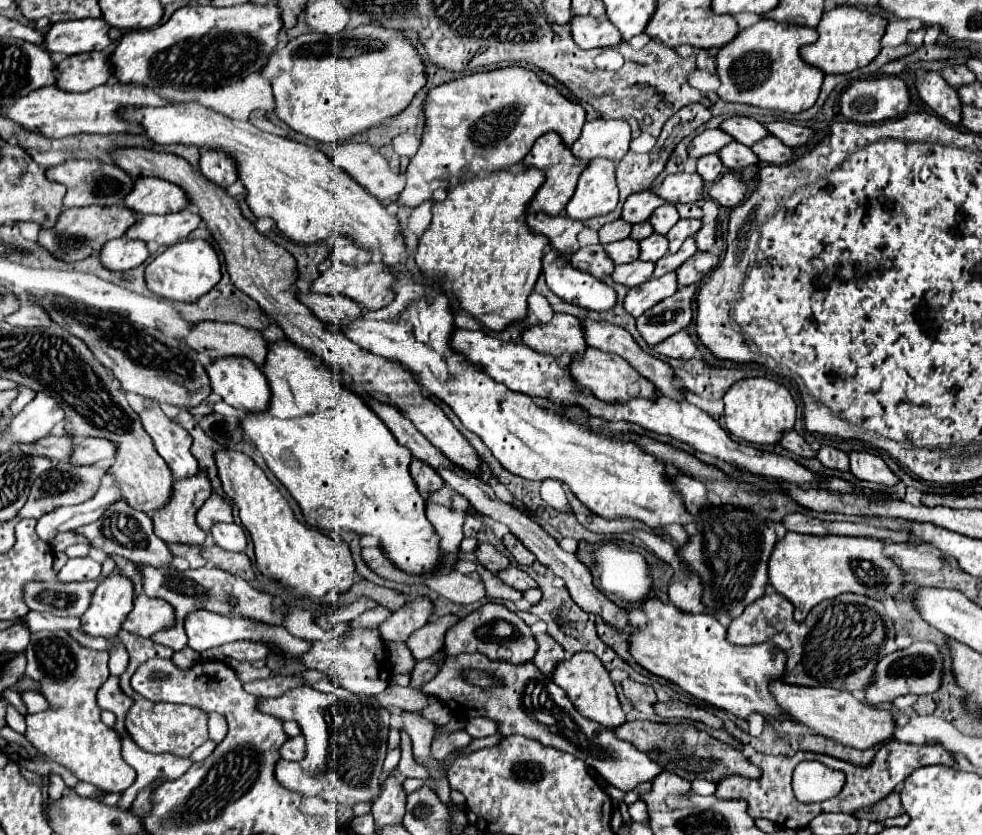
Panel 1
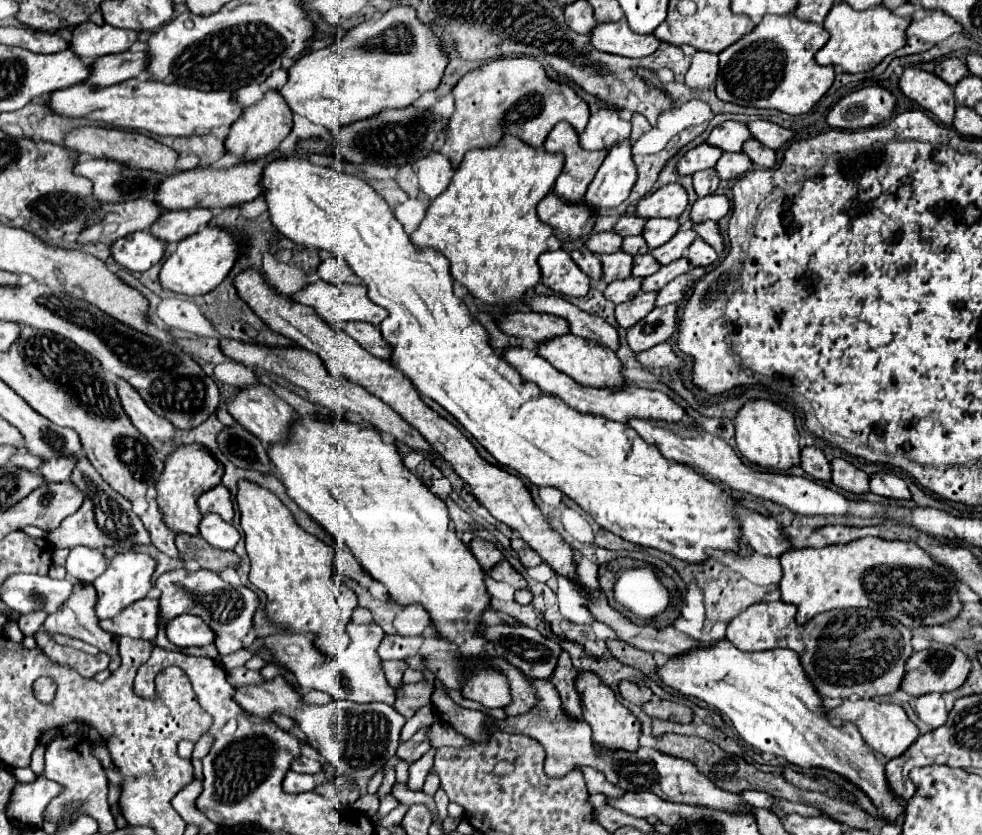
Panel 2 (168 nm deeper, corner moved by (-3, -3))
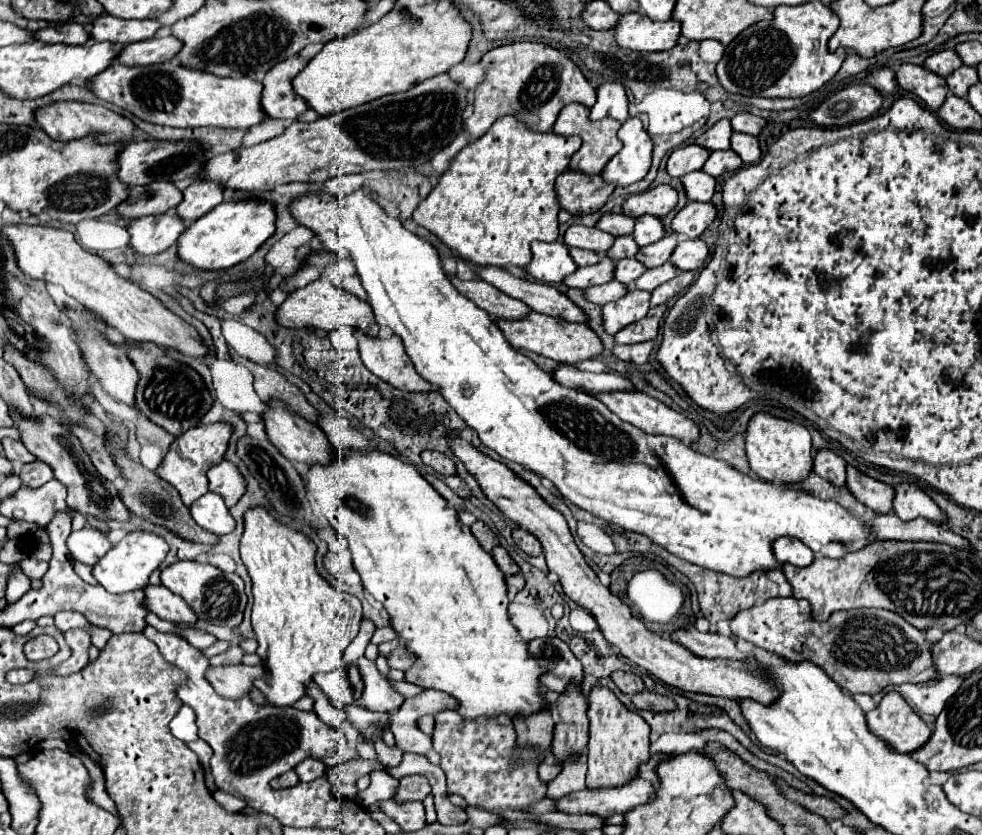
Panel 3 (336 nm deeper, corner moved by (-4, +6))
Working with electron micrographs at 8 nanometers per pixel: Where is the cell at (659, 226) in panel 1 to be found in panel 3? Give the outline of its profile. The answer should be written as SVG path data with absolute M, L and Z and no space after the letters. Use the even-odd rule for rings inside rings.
M641 215L641 217L635 221L633 237L637 239L637 245L639 245L639 247L651 245L651 243L659 241L663 235L665 235L663 221L657 219L655 215Z

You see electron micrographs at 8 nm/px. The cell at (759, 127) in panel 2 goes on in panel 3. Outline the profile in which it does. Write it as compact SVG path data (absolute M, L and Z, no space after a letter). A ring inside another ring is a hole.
M739 113L731 119L733 131L739 133L749 133L749 135L759 135L761 129L767 125L767 121L763 117L757 117L753 113Z

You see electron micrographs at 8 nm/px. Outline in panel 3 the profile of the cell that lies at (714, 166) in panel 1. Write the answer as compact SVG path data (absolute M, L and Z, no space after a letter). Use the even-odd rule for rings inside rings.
M693 171L681 181L685 185L689 201L711 201L715 193L715 177L711 177L705 171Z

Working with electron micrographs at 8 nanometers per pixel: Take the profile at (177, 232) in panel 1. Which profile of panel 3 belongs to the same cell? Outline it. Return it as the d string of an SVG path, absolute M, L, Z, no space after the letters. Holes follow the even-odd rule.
M191 183L183 191L183 201L175 207L175 213L185 223L197 221L205 213L209 213L213 207L217 207L223 201L221 187L213 187L213 183Z

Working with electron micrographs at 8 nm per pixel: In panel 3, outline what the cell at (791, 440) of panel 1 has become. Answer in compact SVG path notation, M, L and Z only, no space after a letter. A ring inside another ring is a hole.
M831 449L817 451L813 471L837 487L845 485L845 461L837 453L833 453Z

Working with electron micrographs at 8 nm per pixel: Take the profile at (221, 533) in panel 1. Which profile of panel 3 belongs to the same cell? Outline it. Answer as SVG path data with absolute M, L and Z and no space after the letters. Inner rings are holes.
M205 493L193 507L189 509L191 517L207 531L223 537L235 529L235 519L231 517L229 509L225 507L223 499L217 493Z

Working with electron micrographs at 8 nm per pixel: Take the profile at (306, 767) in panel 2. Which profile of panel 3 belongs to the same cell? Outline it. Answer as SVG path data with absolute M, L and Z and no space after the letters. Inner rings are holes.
M307 757L305 761L301 761L301 763L295 767L295 771L297 771L297 775L299 775L301 781L315 781L317 777L321 777L321 775L325 773L325 763Z

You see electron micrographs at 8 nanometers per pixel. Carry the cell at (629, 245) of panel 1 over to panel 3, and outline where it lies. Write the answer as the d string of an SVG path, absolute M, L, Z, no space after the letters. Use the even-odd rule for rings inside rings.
M603 255L599 263L595 265L589 265L589 267L579 267L579 271L575 271L573 275L569 275L565 279L565 285L569 287L579 287L579 289L587 289L587 287L593 287L593 285L601 285L601 283L607 283L613 279L615 275L615 265L617 261Z

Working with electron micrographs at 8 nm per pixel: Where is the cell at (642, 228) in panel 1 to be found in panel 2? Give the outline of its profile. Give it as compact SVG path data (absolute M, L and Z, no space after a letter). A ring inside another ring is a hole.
M628 236L622 240L622 252L628 252L630 256L638 256L648 252L648 246L642 236Z

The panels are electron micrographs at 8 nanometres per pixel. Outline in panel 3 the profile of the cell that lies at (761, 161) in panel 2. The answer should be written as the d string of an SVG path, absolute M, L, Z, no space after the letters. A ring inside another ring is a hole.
M735 133L731 139L731 149L737 151L737 155L743 159L745 165L757 163L761 159L761 147L759 147L759 139L753 135L745 135L745 133Z

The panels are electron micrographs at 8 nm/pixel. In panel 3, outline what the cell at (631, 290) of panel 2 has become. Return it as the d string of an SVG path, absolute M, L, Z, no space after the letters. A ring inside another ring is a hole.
M613 279L613 281L605 283L605 285L597 285L597 287L589 287L587 289L587 299L597 303L597 305L605 305L605 303L617 301L623 295L627 295L627 285L623 285L617 279Z

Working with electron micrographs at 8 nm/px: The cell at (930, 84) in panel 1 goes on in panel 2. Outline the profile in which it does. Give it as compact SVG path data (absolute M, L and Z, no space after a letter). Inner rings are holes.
M904 68L898 86L906 98L932 112L944 126L952 124L956 110L954 92L952 86L948 86L936 74L920 68Z

